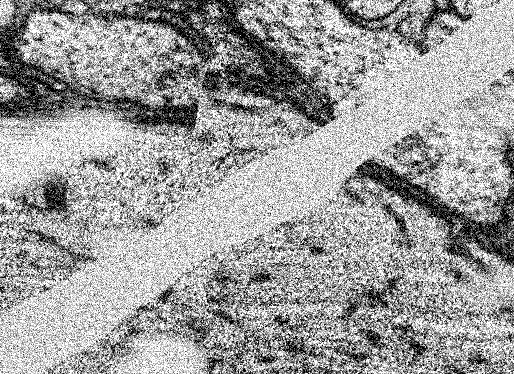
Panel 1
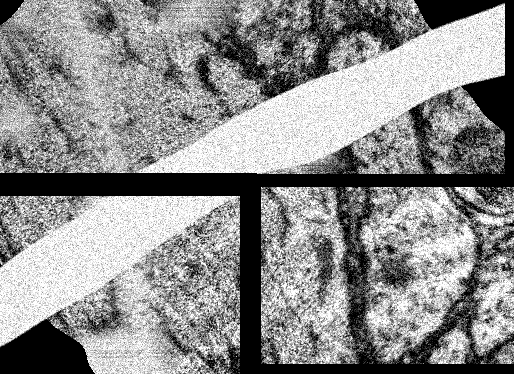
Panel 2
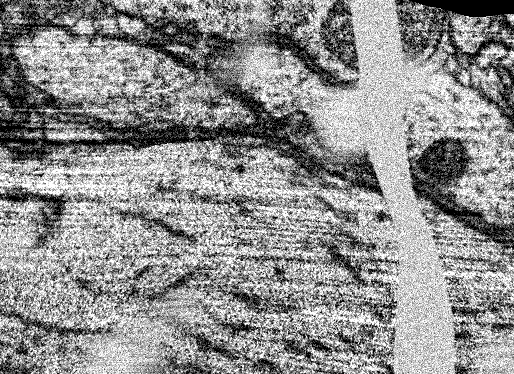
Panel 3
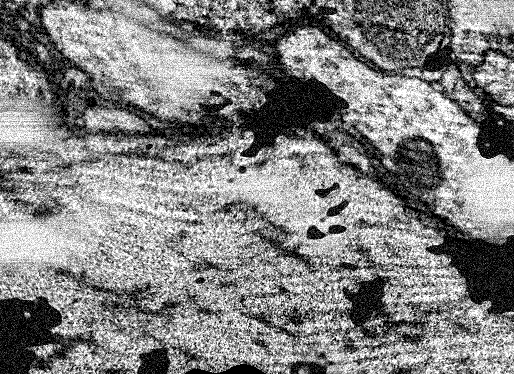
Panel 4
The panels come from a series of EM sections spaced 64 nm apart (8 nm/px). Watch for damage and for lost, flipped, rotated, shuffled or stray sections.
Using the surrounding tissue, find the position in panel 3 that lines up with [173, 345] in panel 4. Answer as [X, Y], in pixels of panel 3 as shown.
[154, 343]

